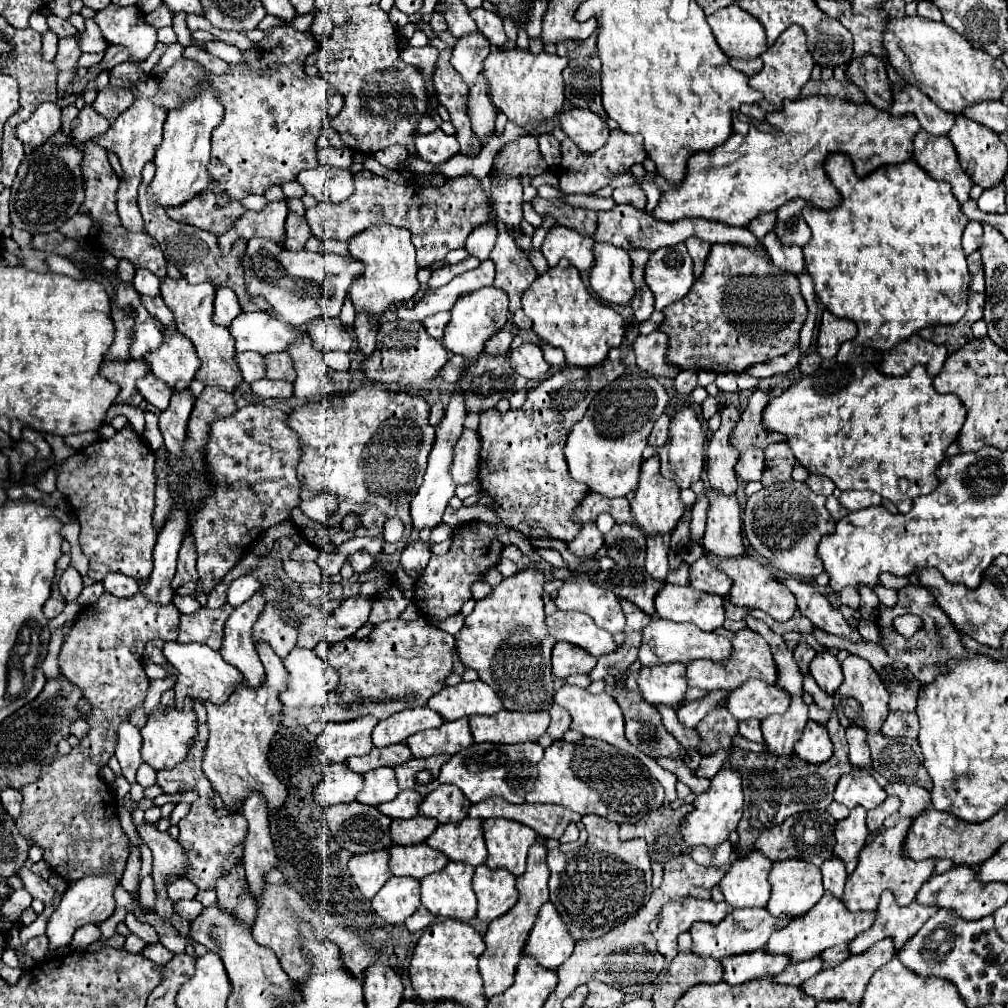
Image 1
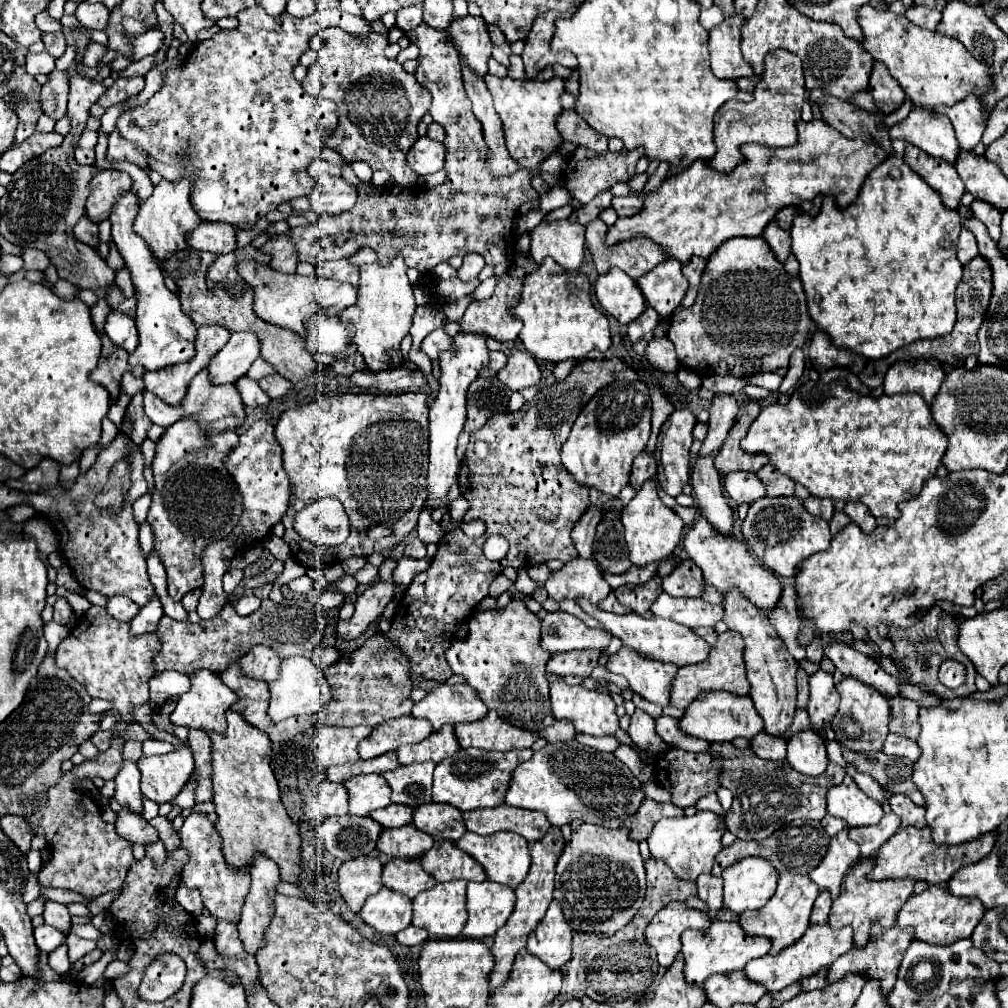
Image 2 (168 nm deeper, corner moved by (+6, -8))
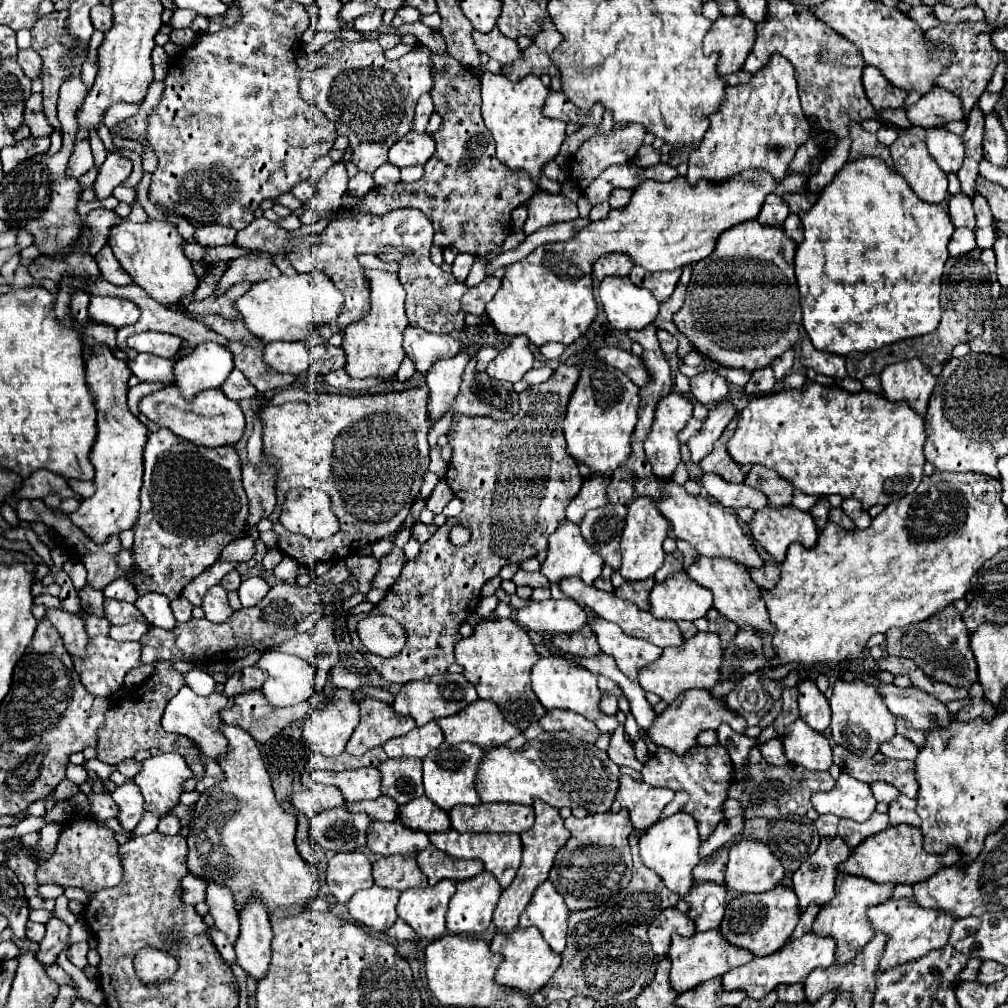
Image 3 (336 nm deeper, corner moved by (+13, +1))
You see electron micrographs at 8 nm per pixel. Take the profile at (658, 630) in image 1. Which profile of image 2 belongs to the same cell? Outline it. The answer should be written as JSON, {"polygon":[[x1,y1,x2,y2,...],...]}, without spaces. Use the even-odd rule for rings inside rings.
{"polygon":[[578,601,578,605,588,613,592,615,594,619,598,619,602,623,602,627,618,637,622,643,626,643,628,647,632,647,636,653,640,653,642,657,650,657,654,661,660,661,660,663,674,663,678,667,684,667,684,665,692,665,692,663,700,663,708,657,710,653,710,645,698,637,694,631,690,631,688,627,684,625,678,625,674,621,668,621,668,619,660,619,660,617,650,617,650,619,644,619,640,615,634,615,634,613,628,613,628,615,616,615,616,613,606,613,602,611,600,607,592,605,590,601]]}

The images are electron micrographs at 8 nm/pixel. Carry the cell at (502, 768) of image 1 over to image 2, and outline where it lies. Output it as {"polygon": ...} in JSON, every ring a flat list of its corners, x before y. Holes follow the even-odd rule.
{"polygon":[[460,749,454,757,448,757,436,765,432,801,454,805,460,811,470,811,478,807,498,807,504,803,516,765,524,763,528,757,532,757,532,749,514,749,508,753]]}

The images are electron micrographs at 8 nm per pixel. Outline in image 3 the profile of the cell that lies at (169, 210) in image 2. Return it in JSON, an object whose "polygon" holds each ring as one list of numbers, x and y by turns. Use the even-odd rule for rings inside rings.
{"polygon":[[123,220,119,226,111,230,109,236,109,246,123,270,133,278,137,286,141,286,153,300,157,300,163,306,173,306,181,302,187,294,195,292,199,284,191,268,191,262,183,254,181,244,185,244,185,240,179,236,177,228,169,222,159,220,141,224]]}

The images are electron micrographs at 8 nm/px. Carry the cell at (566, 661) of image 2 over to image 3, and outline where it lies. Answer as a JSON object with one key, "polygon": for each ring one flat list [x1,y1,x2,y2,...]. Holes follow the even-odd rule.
{"polygon":[[585,624,581,626,577,632,571,632,569,638,563,638,563,636,555,636,555,642,557,650,565,652,565,654,571,654,571,656,595,656,599,650,599,644,597,644,597,638,595,634,591,632,591,628]]}

